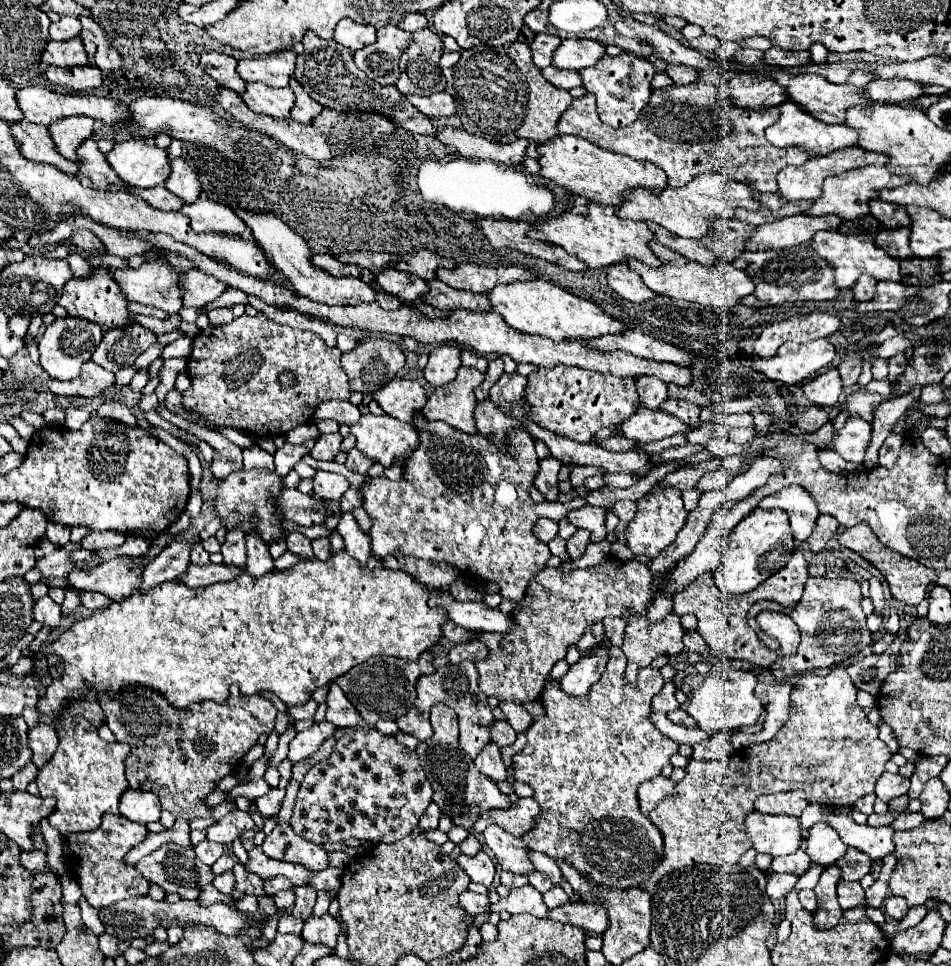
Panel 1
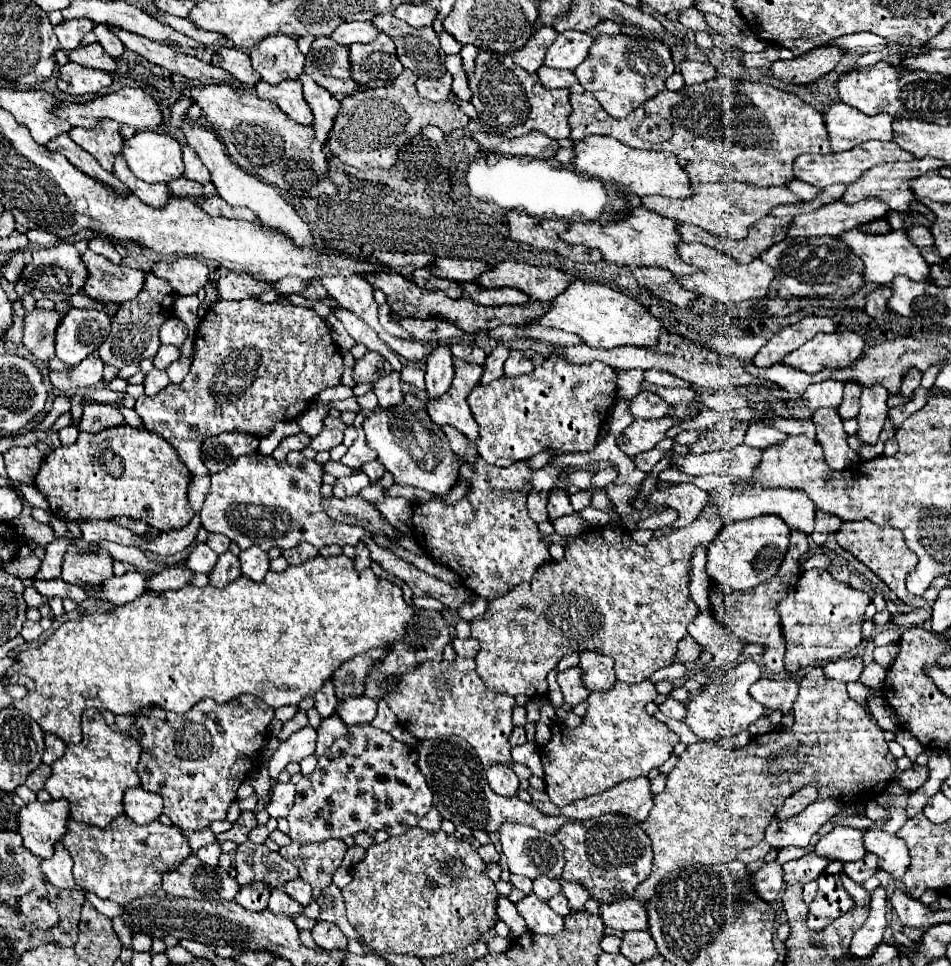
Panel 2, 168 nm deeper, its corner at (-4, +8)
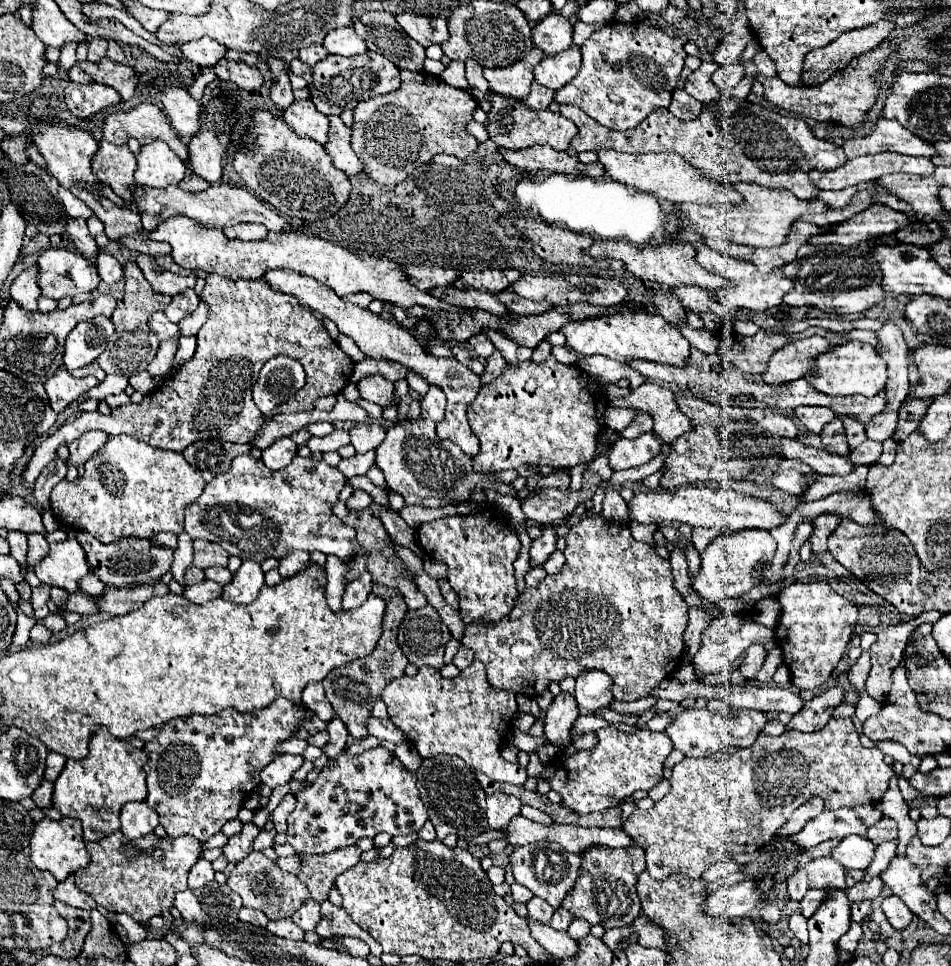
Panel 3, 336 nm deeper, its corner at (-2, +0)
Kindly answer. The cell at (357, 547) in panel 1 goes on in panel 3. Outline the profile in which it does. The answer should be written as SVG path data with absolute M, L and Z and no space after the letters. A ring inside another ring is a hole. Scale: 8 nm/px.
M362 572L356 580L348 582L344 598L342 598L342 608L350 610L350 608L358 608L360 604L364 604L366 596L370 594L370 584L372 584L370 572Z

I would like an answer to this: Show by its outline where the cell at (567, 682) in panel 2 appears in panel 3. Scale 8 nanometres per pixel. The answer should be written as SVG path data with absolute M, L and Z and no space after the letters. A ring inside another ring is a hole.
M558 694L552 704L546 710L546 728L544 734L548 742L552 742L558 748L566 748L572 738L570 738L570 728L578 718L578 704L574 702L574 694Z

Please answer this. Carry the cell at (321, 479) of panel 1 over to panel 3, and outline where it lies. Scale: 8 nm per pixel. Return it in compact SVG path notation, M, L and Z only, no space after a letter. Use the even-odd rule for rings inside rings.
M354 490L352 496L346 500L346 508L348 508L348 510L362 510L362 508L366 508L370 502L372 502L372 496L370 496L368 492L364 492L364 490Z

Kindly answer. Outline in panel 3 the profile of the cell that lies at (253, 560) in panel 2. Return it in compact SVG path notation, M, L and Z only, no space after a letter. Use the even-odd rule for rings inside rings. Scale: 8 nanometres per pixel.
M246 560L246 562L242 562L240 570L234 574L230 584L224 586L222 598L232 600L236 604L246 604L258 596L262 586L264 586L264 572L262 572L260 564Z

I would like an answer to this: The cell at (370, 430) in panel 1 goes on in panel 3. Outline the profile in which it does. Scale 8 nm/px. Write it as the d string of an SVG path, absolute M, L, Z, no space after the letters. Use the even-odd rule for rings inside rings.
M422 416L412 418L412 420L400 420L396 424L392 424L386 430L386 438L384 442L376 448L376 466L384 472L388 488L402 494L406 504L418 504L418 506L426 506L426 508L440 508L444 498L452 500L452 504L458 502L466 502L470 498L470 492L480 486L484 488L488 502L492 502L494 506L500 506L500 510L510 516L512 526L518 530L518 538L522 540L522 556L516 562L516 578L520 582L520 578L524 578L524 574L530 570L530 538L526 534L526 524L524 524L524 514L520 510L520 502L508 496L498 494L492 484L490 478L496 478L500 482L514 482L518 478L516 470L506 470L500 474L476 474L472 470L472 458L468 454L464 454L456 444L452 444L450 440L442 440L436 436L434 430L434 422L426 420Z

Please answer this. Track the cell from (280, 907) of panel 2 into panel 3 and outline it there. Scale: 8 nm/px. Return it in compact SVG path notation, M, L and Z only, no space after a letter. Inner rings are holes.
M280 918L280 920L270 920L266 926L268 932L282 936L282 938L290 938L290 940L304 940L304 930L298 928L292 918Z

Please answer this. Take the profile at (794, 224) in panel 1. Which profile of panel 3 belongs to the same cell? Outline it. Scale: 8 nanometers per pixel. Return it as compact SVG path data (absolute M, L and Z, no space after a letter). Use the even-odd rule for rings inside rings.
M872 204L864 212L858 212L846 222L828 226L826 232L810 236L808 244L842 244L854 246L870 238L878 238L882 234L890 234L908 224L908 216L904 212L892 210L886 204Z

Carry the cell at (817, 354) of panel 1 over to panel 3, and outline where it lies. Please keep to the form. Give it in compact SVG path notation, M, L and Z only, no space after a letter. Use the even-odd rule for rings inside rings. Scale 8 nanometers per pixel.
M846 342L834 346L830 352L824 352L812 360L812 372L804 376L814 388L832 396L874 396L886 386L886 362L874 352L872 346L862 342Z

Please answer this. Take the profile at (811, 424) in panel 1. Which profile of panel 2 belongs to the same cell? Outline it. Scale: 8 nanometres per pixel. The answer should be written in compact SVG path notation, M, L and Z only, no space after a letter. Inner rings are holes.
M820 408L814 412L812 422L816 424L816 440L824 448L824 460L834 470L854 468L860 458L848 448L848 434L844 432L842 418L834 408Z

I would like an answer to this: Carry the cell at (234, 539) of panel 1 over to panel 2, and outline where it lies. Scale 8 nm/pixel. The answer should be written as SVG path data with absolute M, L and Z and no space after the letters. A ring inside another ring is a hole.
M224 552L214 566L214 570L208 574L208 584L216 588L224 588L226 584L234 582L240 576L240 560L232 552Z

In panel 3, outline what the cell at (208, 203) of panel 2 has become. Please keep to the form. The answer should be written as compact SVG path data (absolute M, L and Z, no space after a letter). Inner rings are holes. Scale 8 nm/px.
M242 222L236 226L226 226L224 234L228 238L238 238L238 240L262 240L266 236L266 228L262 224L252 224L252 222Z

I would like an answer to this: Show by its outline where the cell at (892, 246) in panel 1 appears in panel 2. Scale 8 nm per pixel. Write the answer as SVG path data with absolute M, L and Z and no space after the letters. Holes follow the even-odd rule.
M914 226L914 228L910 228L908 236L914 240L914 244L918 244L920 250L934 250L932 232L926 226Z

